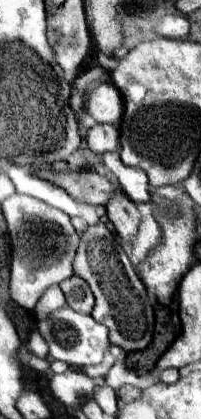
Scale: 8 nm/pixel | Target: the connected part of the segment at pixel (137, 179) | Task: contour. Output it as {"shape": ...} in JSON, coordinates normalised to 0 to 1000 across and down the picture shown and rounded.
{"shape":[[[592,363],[512,368],[512,387],[572,415],[572,425],[592,430],[592,444],[612,449],[642,477],[662,477],[672,487],[741,482],[741,430],[701,401],[622,396],[592,377]]]}

